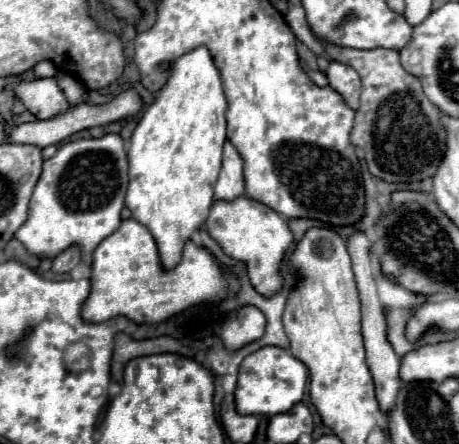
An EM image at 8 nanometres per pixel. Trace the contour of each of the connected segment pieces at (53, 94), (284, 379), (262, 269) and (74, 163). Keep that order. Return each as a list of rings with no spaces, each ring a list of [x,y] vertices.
[[[43,77],[33,81],[19,81],[15,85],[15,95],[23,105],[37,117],[53,117],[61,113],[61,109],[67,109],[67,97],[57,85],[55,77]]]
[[[263,347],[243,359],[237,375],[235,405],[239,413],[245,415],[277,415],[291,409],[297,401],[303,399],[307,387],[307,367],[293,357],[289,349],[281,347]]]
[[[241,195],[233,201],[215,201],[203,227],[229,257],[247,263],[251,283],[261,295],[273,295],[281,289],[281,261],[285,257],[285,251],[293,245],[293,233],[287,227],[285,217],[263,203]]]
[[[107,133],[101,139],[75,139],[63,143],[57,153],[43,163],[43,173],[37,181],[33,197],[29,201],[29,219],[15,237],[25,245],[27,253],[37,259],[55,259],[69,247],[81,249],[81,261],[91,267],[95,247],[111,235],[121,223],[121,209],[125,207],[125,193],[129,187],[129,157],[125,141],[117,133]]]

